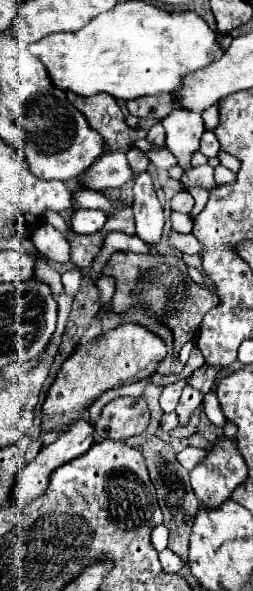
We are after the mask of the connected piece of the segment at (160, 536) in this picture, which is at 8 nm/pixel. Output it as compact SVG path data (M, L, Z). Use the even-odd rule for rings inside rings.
M160 524L160 526L156 526L156 528L152 530L152 546L154 546L158 552L162 552L162 550L168 546L168 530L166 530L164 524Z

